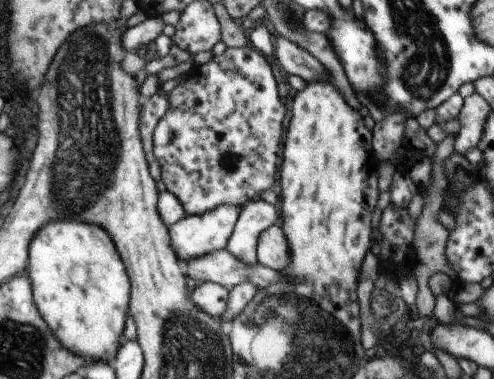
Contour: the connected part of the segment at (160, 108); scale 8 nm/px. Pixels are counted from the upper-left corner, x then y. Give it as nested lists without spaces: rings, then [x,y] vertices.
[[[159,90],[150,98],[141,100],[141,140],[147,157],[150,175],[155,183],[161,181],[161,167],[154,155],[154,135],[158,122],[170,109],[169,94]]]

